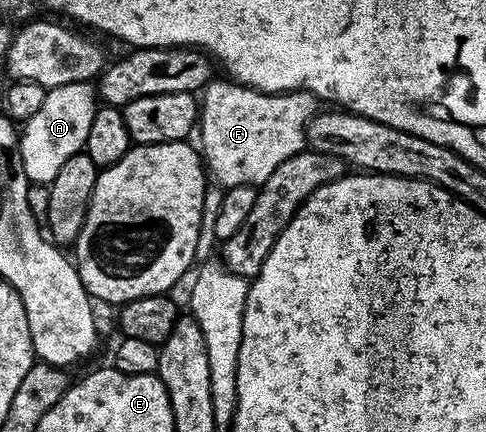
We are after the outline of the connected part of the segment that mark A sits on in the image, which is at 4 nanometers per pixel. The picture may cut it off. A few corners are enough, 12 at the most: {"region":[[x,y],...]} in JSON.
{"region":[[45,91],[19,133],[32,184],[52,184],[84,151],[98,92]]}

